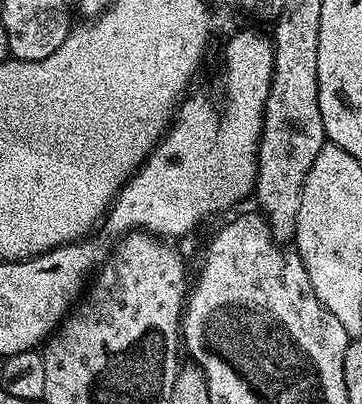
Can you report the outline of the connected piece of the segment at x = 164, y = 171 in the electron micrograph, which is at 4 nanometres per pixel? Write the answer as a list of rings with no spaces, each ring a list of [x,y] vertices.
[[[240,30],[224,46],[224,99],[220,106],[208,94],[189,93],[181,101],[176,117],[172,120],[172,125],[168,127],[168,133],[156,143],[148,159],[140,166],[139,170],[128,179],[124,187],[116,193],[116,198],[112,205],[108,207],[106,217],[103,219],[102,226],[108,229],[108,234],[112,238],[119,239],[133,232],[147,232],[155,234],[165,240],[176,240],[183,234],[188,234],[199,222],[207,220],[211,214],[220,214],[223,210],[228,210],[231,206],[236,206],[244,197],[251,195],[256,189],[256,154],[260,148],[260,137],[264,132],[264,109],[266,100],[270,96],[270,84],[272,83],[272,73],[274,72],[274,46],[271,37],[267,33],[259,34],[256,30]]]

